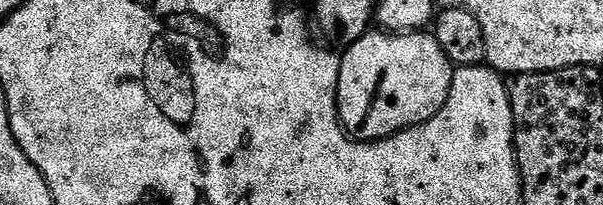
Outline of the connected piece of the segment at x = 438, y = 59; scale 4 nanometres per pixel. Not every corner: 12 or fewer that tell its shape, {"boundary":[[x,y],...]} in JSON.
{"boundary":[[371,29],[339,60],[339,121],[374,139],[441,113],[434,34]]}

